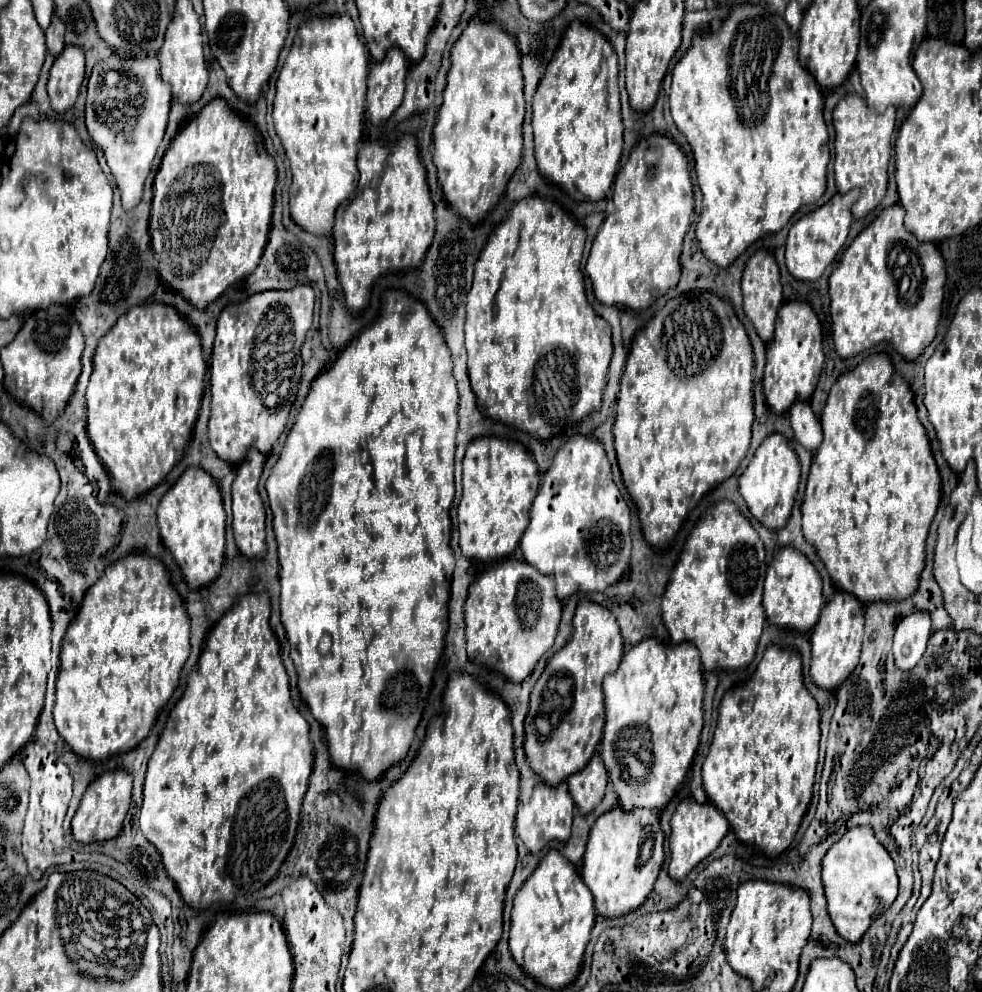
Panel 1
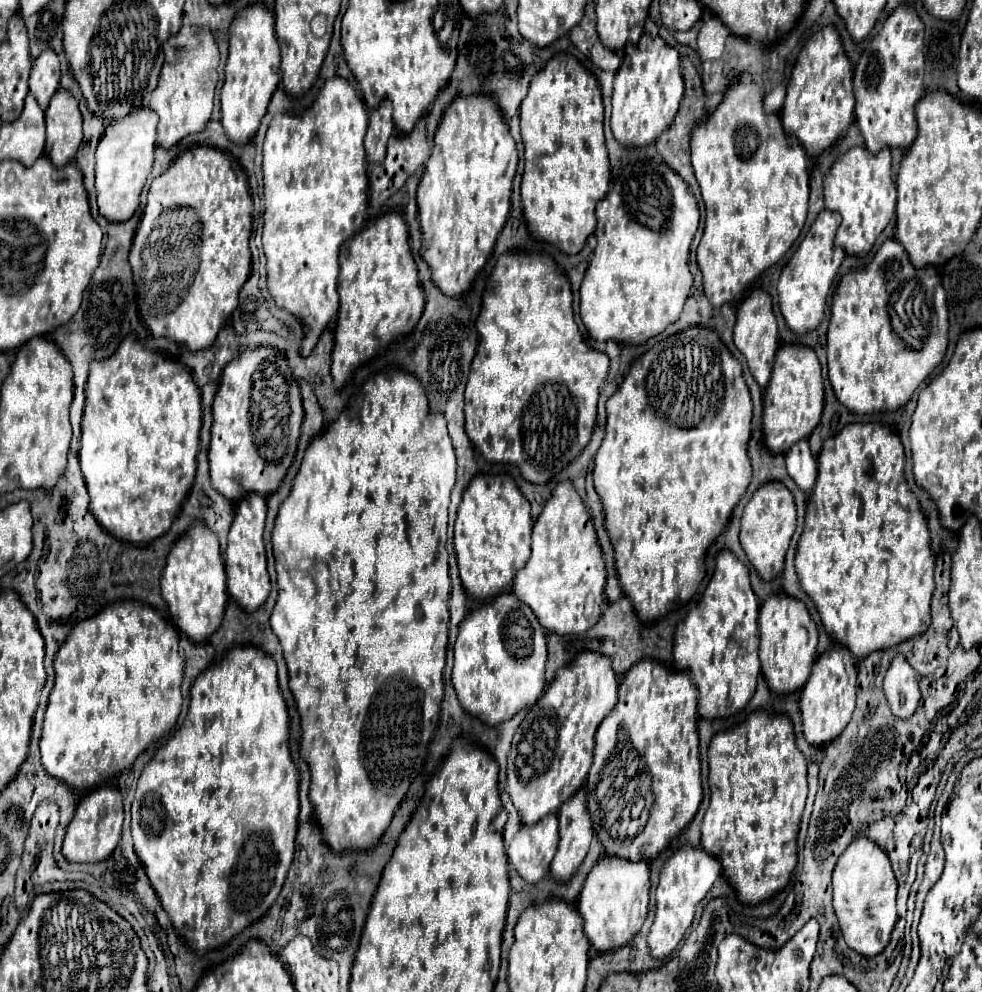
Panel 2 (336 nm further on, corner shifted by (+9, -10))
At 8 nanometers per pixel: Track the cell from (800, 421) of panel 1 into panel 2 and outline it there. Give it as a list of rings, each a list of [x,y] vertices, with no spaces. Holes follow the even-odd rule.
[[[801,440],[787,450],[785,462],[787,462],[789,476],[797,482],[797,486],[805,494],[811,494],[817,480],[817,460],[809,450],[807,440]]]

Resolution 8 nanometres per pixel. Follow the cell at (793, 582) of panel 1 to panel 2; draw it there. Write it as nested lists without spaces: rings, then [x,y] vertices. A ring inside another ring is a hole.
[[[773,594],[769,596],[761,610],[759,610],[759,658],[763,666],[763,678],[771,692],[779,696],[789,696],[807,682],[813,662],[817,658],[817,624],[809,616],[803,602],[787,596],[787,594]]]

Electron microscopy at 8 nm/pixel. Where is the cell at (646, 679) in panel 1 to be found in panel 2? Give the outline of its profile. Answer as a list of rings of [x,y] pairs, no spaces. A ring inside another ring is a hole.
[[[641,660],[621,680],[619,700],[597,730],[595,760],[585,782],[587,810],[593,820],[595,836],[607,856],[653,860],[665,848],[659,842],[655,844],[655,840],[663,840],[665,836],[675,838],[697,814],[703,798],[697,720],[697,688],[687,670],[673,670],[655,660]],[[663,822],[667,834],[657,834],[655,828],[661,828]]]

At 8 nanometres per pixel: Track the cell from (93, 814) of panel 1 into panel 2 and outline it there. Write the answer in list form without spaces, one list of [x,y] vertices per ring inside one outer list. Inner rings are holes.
[[[99,786],[91,790],[77,806],[63,840],[63,856],[69,862],[103,862],[121,840],[123,824],[123,796],[115,786]]]

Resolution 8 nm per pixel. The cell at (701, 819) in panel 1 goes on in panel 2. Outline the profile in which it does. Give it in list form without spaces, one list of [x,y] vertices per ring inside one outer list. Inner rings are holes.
[[[685,846],[675,856],[667,860],[667,864],[661,870],[659,886],[657,886],[657,910],[655,920],[651,926],[651,932],[647,936],[649,956],[655,960],[663,960],[671,956],[671,952],[677,948],[677,944],[683,940],[685,932],[689,930],[691,922],[695,920],[697,904],[707,896],[715,880],[721,876],[721,864],[709,856],[701,846]]]

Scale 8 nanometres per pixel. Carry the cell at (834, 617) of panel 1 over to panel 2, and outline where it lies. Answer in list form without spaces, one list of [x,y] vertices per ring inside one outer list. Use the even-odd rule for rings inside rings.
[[[833,644],[823,656],[817,658],[807,684],[801,688],[799,698],[803,734],[811,746],[825,746],[839,738],[839,734],[845,730],[855,708],[855,680],[857,660],[845,646]]]

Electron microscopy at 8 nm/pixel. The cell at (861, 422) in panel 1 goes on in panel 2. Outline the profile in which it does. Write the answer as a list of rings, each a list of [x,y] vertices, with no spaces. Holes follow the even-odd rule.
[[[849,424],[823,444],[819,476],[807,502],[805,530],[799,538],[795,570],[801,590],[815,602],[827,634],[861,660],[873,650],[889,650],[929,628],[935,556],[929,546],[927,520],[903,474],[905,452],[899,436],[879,424]]]

